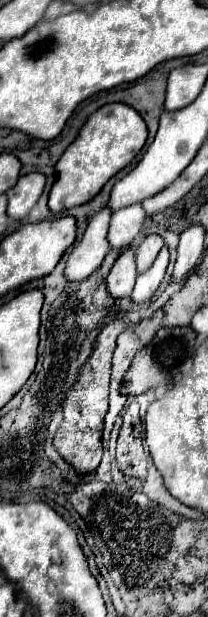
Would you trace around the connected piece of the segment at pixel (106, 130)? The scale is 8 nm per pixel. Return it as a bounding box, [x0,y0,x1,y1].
[48,102,148,214]

